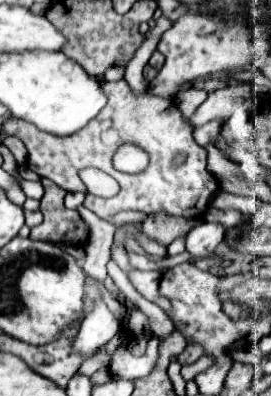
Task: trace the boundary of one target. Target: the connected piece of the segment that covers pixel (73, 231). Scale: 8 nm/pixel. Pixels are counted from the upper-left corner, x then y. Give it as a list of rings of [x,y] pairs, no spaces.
[[[41,180],[45,194],[41,198],[41,212],[43,222],[31,228],[31,240],[47,240],[55,244],[71,244],[71,246],[85,246],[89,240],[89,226],[81,218],[77,210],[67,210],[63,206],[65,190],[61,190],[55,182]]]

